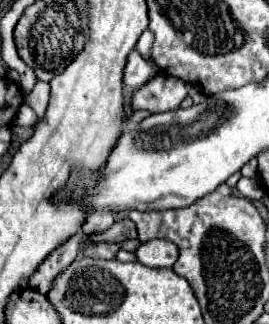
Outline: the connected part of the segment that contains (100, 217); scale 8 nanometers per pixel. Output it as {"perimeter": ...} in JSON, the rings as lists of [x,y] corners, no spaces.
{"perimeter":[[[92,212],[86,218],[86,224],[84,224],[82,230],[84,230],[84,234],[98,234],[98,232],[108,230],[112,224],[114,224],[112,212]]]}

